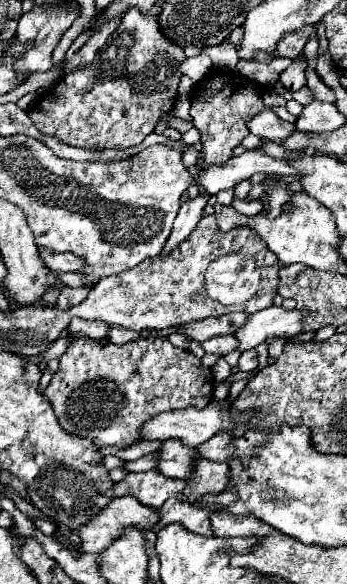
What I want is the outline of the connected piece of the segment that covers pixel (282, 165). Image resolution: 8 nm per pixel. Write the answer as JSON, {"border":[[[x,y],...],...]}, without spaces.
{"border":[[[263,149],[245,151],[239,157],[233,157],[225,167],[207,167],[199,171],[199,185],[207,187],[211,195],[217,195],[221,189],[229,189],[239,181],[249,179],[255,173],[273,173],[273,175],[295,175],[297,169],[289,163],[291,157],[271,157]]]}

